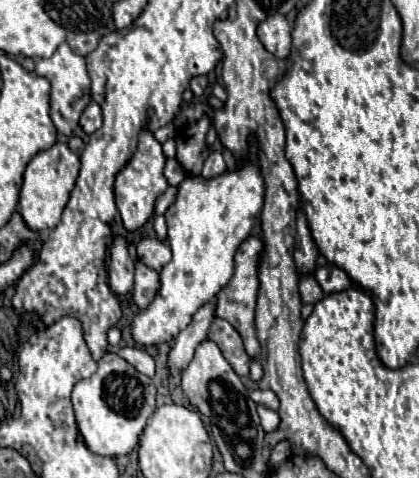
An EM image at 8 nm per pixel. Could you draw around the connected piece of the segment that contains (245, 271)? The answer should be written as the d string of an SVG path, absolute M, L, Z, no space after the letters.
M248 237L234 255L234 275L232 279L220 289L216 295L216 317L226 319L242 337L244 349L250 359L260 357L260 343L256 339L256 323L254 323L254 309L256 309L256 295L258 295L258 253L262 253L262 239Z

